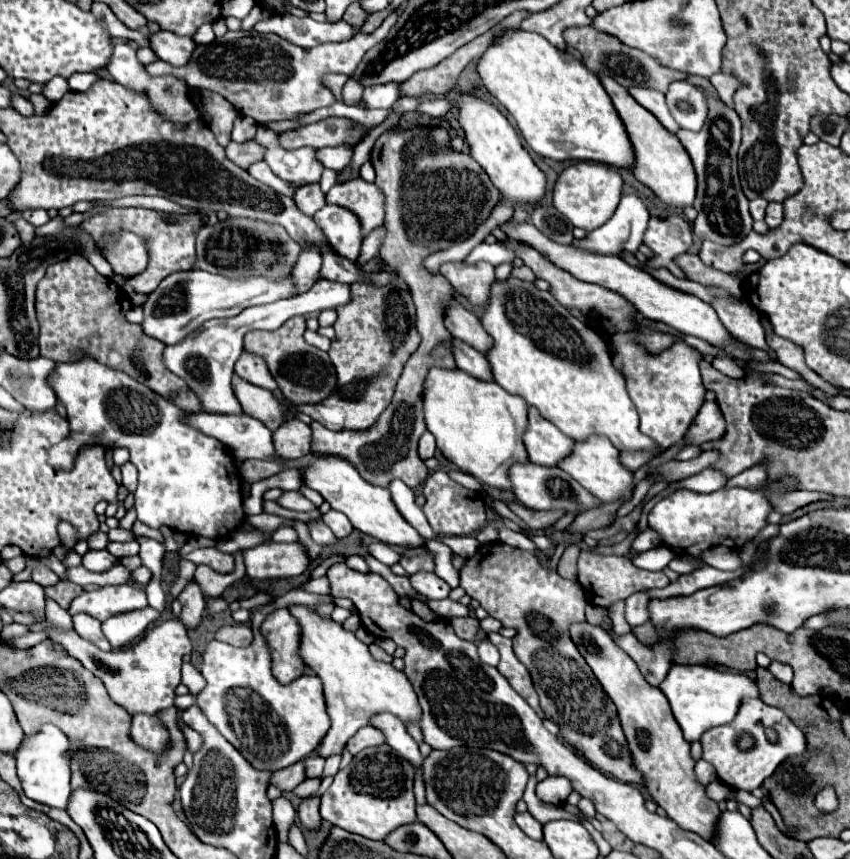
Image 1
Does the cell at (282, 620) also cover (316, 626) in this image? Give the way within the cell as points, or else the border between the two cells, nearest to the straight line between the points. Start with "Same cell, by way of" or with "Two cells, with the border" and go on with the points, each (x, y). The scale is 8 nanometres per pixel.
Two cells, with the border (288, 607), (289, 611), (291, 611), (291, 613), (295, 616), (295, 619), (299, 621), (299, 623), (301, 624), (302, 631), (300, 654), (306, 666)

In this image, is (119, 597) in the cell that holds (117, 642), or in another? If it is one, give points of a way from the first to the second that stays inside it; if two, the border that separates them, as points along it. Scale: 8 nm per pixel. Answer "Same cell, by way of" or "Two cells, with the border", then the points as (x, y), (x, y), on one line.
Two cells, with the border (102, 622), (105, 622), (107, 619), (110, 619), (111, 617), (118, 615), (119, 613), (136, 611), (139, 609), (144, 609), (148, 606)

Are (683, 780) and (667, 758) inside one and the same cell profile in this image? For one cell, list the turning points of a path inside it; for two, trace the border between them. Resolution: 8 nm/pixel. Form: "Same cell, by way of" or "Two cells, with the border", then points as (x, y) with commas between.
Same cell, by way of (675, 769)

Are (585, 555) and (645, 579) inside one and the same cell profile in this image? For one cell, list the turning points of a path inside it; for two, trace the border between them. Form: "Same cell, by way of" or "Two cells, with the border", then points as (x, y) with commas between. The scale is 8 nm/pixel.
Same cell, by way of (614, 572)

